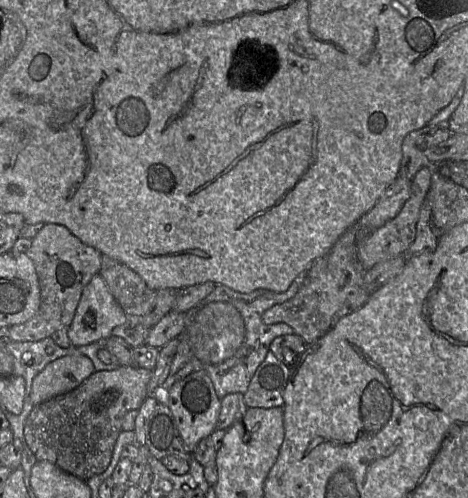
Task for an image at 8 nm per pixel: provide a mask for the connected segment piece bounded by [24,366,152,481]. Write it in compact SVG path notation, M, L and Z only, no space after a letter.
M119 366L111 371L96 371L73 391L34 406L24 426L24 438L37 462L47 461L83 481L102 474L109 466L122 420L127 412L137 410L149 396L152 371L137 366Z

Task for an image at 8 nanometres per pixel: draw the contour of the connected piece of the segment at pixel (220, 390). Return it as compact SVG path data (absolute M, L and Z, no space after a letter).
M295 279L288 290L282 293L264 289L240 293L227 286L216 285L206 298L185 313L177 353L186 356L194 370L208 373L220 400L231 393L244 394L255 371L270 351L271 342L276 337L295 334L286 323L264 324L263 313L293 298L300 285L301 279Z

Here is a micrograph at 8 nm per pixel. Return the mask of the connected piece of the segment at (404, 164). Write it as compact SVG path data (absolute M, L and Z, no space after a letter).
M424 126L418 130L409 132L402 142L402 159L398 175L409 180L424 166L430 162L426 159L423 150L424 138L430 133L435 132L437 127Z

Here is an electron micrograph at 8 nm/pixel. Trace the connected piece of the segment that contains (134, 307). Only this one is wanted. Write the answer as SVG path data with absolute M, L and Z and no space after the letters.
M102 254L99 275L127 315L144 316L156 300L157 291L149 288L132 269Z

